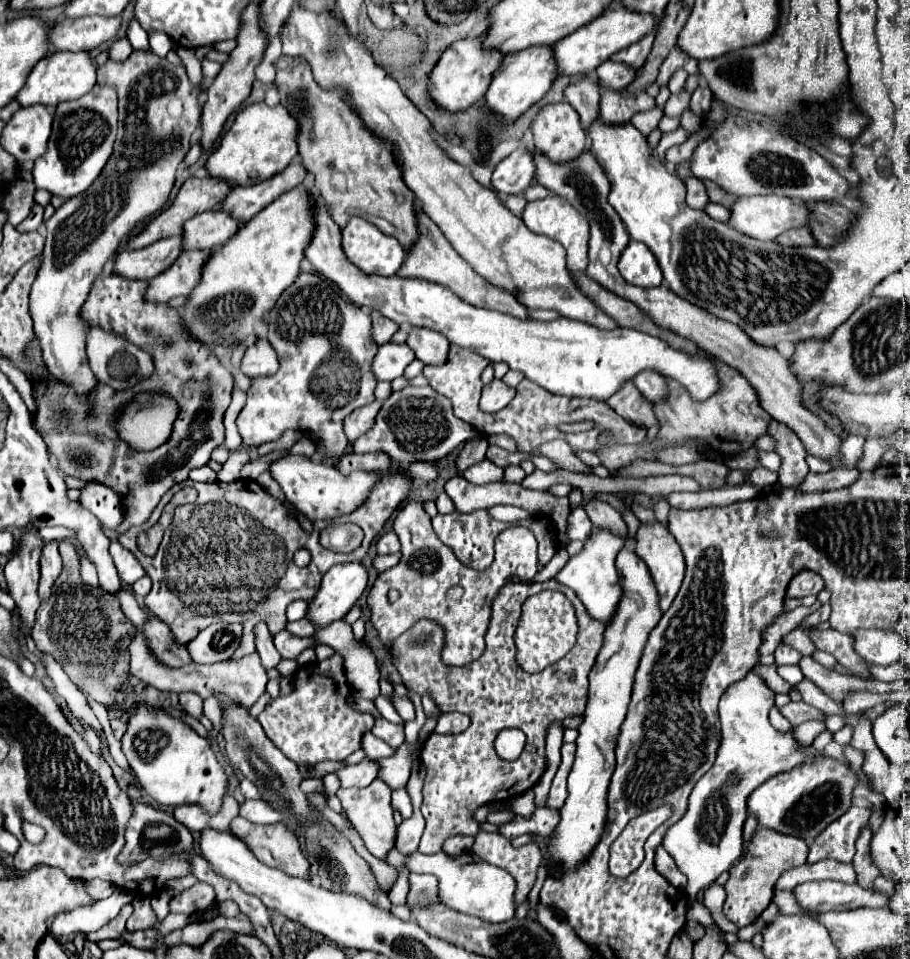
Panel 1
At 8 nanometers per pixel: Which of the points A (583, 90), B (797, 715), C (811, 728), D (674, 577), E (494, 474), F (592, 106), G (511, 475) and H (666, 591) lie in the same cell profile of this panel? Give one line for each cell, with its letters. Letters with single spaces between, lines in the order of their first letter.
A F
B
C
D H
E
G

